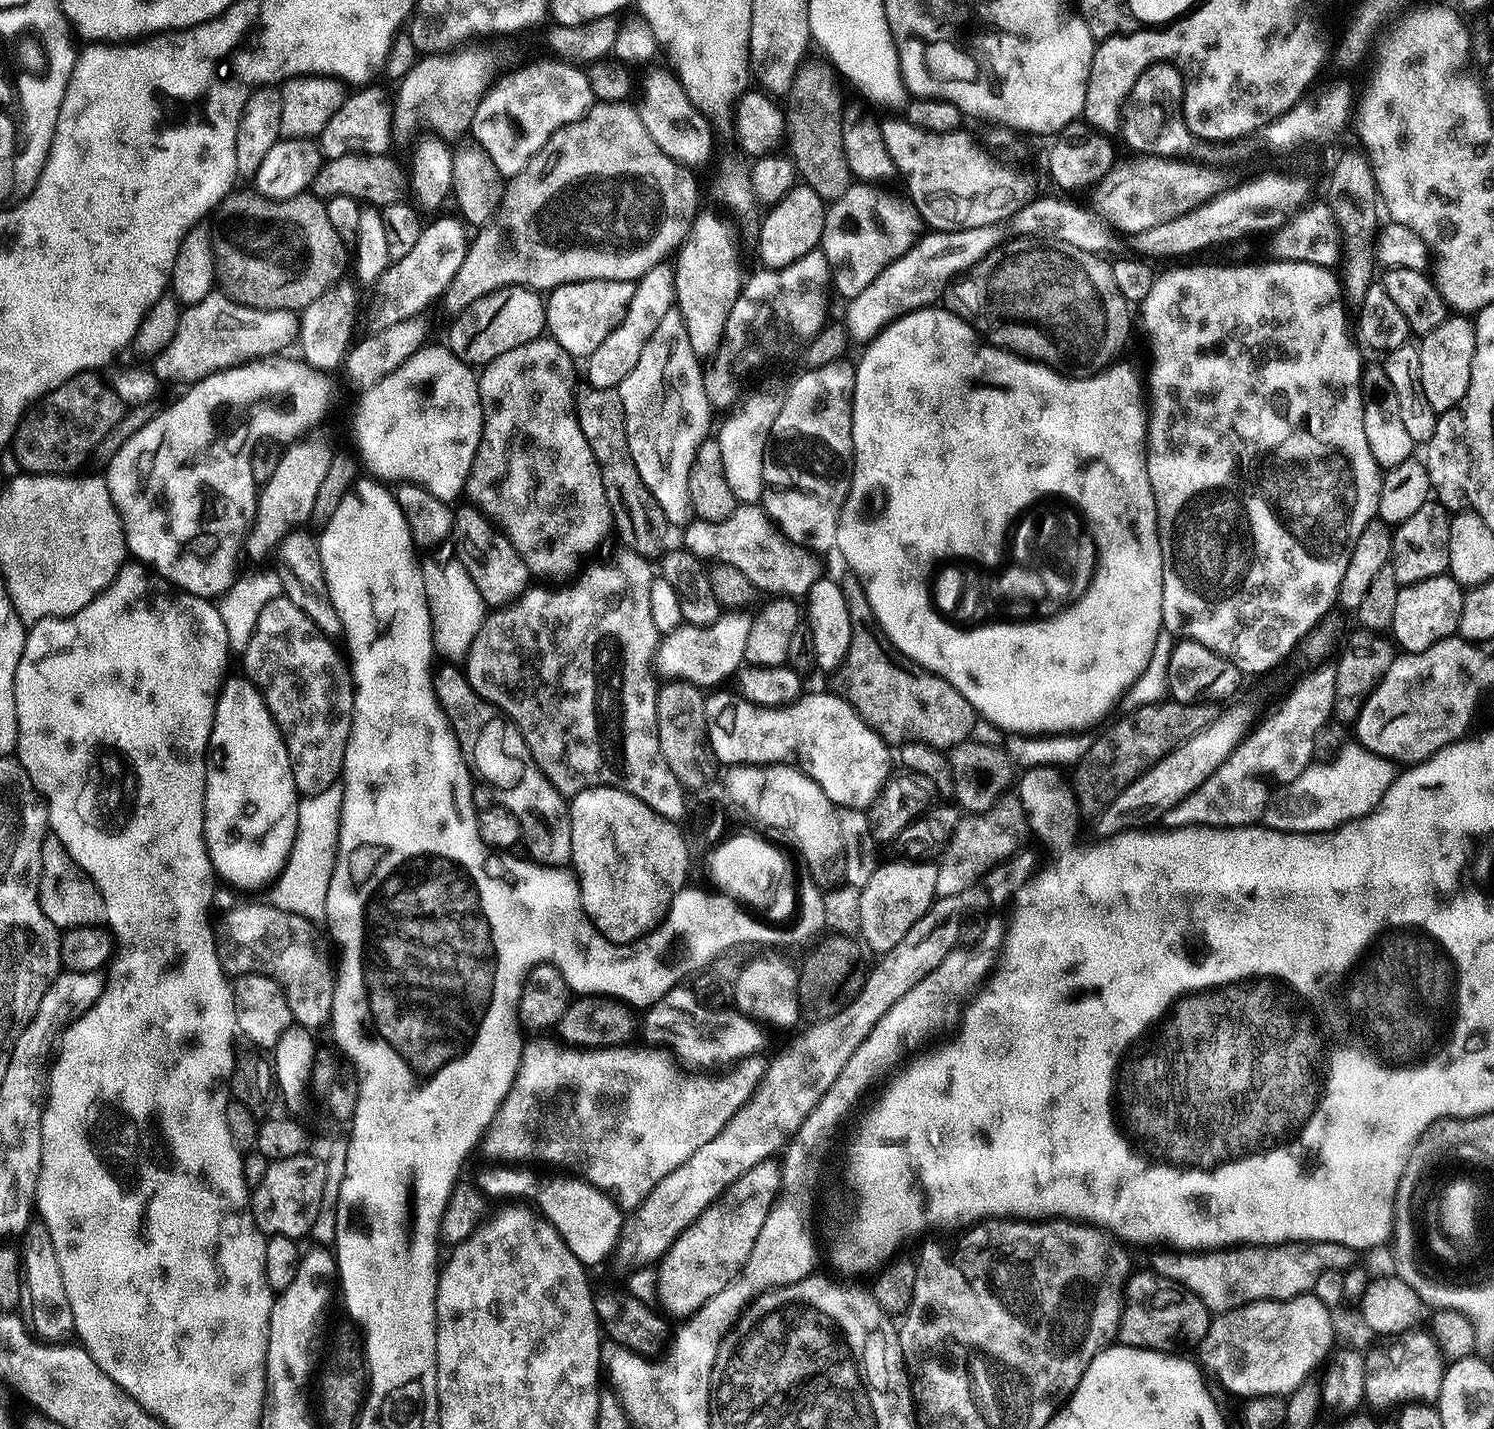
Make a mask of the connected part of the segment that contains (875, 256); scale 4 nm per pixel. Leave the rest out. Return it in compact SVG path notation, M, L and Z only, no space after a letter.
M854 182L842 198L827 205L824 214L820 248L828 259L831 283L844 298L862 294L890 262L902 258L922 235L922 221L912 201L880 186L876 182Z

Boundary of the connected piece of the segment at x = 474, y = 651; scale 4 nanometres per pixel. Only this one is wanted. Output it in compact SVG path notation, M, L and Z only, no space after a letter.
M627 550L621 551L621 553L613 564L598 564L594 568L585 567L579 578L572 582L577 582L577 584L569 583L567 586L559 587L562 589L558 592L550 592L546 588L532 586L515 603L506 608L489 611L485 615L478 634L474 634L474 642L463 661L462 671L467 676L472 689L482 698L486 698L486 702L490 702L495 708L500 709L516 725L534 758L536 767L542 770L544 777L565 798L577 796L587 788L620 788L634 798L646 802L646 806L650 806L666 819L680 822L683 821L684 816L686 789L680 785L678 778L674 778L674 770L670 770L670 766L666 766L666 758L662 758L662 746L658 742L658 718L656 717L658 680L654 675L654 661L662 634L654 626L654 617L650 614L650 586L654 579L654 568L653 565L652 568L648 565L651 564L649 557Z

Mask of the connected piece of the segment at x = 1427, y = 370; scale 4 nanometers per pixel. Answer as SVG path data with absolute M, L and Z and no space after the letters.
M1464 314L1449 315L1442 326L1438 326L1438 330L1430 330L1430 334L1419 337L1418 359L1422 366L1422 390L1426 394L1426 402L1434 406L1436 413L1455 408L1462 402L1470 386L1470 366L1474 362L1475 341L1476 325Z

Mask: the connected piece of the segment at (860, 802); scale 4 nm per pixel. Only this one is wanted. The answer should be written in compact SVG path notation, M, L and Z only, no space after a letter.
M716 690L704 702L706 710L706 730L712 753L721 765L734 764L790 764L805 772L811 780L818 782L833 804L840 808L867 810L876 800L876 795L884 789L894 768L894 756L889 745L868 723L848 704L843 696L832 692L812 692L801 695L791 704L779 708L767 708L750 702L735 691Z

